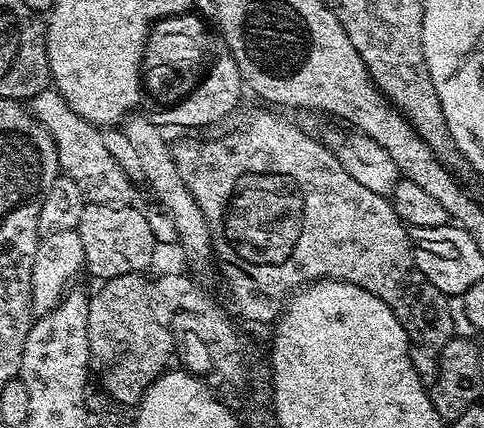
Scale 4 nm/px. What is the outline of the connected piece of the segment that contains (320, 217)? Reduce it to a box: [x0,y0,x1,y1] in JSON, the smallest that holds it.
[175,111,455,385]

